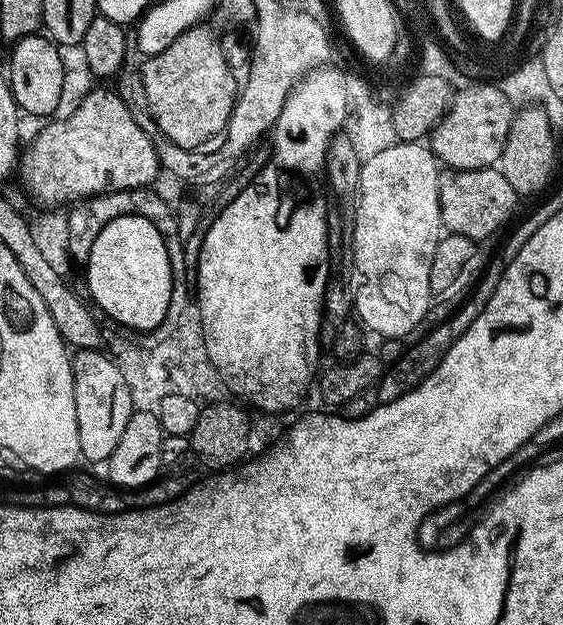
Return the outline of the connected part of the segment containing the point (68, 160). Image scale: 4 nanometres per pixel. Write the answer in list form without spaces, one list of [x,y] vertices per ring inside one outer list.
[[[101,86],[94,87],[93,91],[87,94],[87,98],[83,98],[83,102],[79,102],[79,106],[75,110],[75,114],[66,116],[64,118],[54,119],[37,137],[33,140],[33,145],[25,152],[25,157],[20,157],[19,160],[19,172],[21,168],[21,180],[25,183],[25,188],[38,200],[41,204],[65,204],[64,206],[72,206],[80,201],[88,200],[95,196],[105,196],[114,192],[114,194],[120,194],[128,190],[128,188],[143,188],[154,183],[159,171],[159,154],[153,150],[153,144],[149,141],[149,136],[143,129],[137,125],[135,117],[129,113],[129,108],[116,96],[113,92],[108,92],[107,89],[101,88]]]

